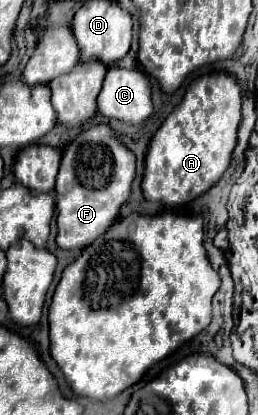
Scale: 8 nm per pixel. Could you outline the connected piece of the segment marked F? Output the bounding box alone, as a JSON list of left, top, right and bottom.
[55,125,135,249]

